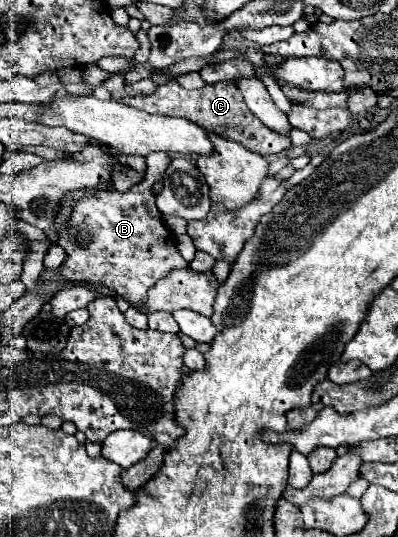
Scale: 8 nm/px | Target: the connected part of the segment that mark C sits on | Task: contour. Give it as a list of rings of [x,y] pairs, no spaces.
[[[171,79],[165,85],[159,85],[155,89],[155,93],[151,95],[137,95],[137,97],[125,97],[121,99],[121,103],[131,105],[131,107],[139,107],[147,113],[155,113],[155,115],[169,115],[169,117],[185,117],[205,129],[215,131],[217,135],[229,139],[229,141],[237,141],[241,143],[245,149],[259,153],[263,157],[267,155],[275,155],[281,151],[287,151],[291,147],[291,139],[289,137],[281,137],[277,133],[273,133],[271,129],[267,129],[245,105],[241,89],[237,87],[237,83],[229,83],[229,81],[219,81],[213,85],[205,85],[199,91],[189,91],[183,89],[175,79]]]

